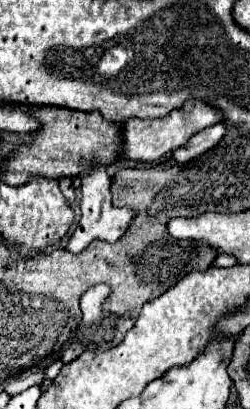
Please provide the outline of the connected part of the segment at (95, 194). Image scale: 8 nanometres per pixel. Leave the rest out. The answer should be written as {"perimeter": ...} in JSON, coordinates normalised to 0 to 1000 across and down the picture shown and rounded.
{"perimeter":[[[372,408],[348,428],[324,433],[324,535],[268,594],[268,614],[324,619],[372,584],[412,584],[412,589],[460,594],[508,565],[508,555],[516,555],[524,535],[548,526],[548,516],[524,506],[492,506],[492,511],[444,506],[436,457],[444,457],[444,438],[428,433],[420,408]]]}

